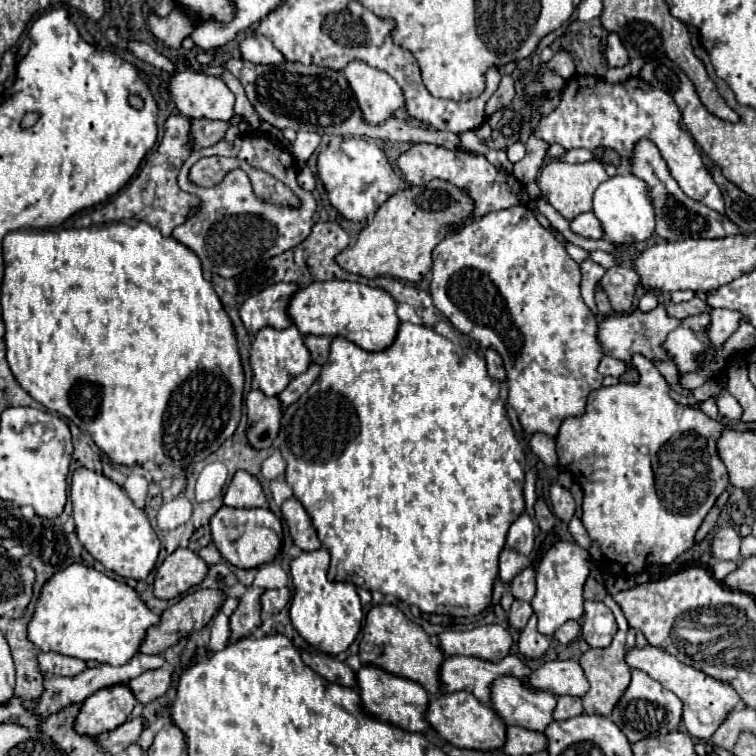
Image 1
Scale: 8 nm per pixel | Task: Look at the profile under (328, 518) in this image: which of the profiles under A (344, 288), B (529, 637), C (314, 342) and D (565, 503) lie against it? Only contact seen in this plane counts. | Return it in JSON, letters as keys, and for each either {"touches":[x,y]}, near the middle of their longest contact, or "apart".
{"A":{"touches":[369,350]},"B":"apart","C":{"touches":[329,351]},"D":"apart"}

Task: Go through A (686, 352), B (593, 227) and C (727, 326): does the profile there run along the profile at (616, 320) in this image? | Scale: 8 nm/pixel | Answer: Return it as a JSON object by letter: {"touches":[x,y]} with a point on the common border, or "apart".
{"A":{"touches":[668,335]},"B":"apart","C":{"touches":[709,327]}}

